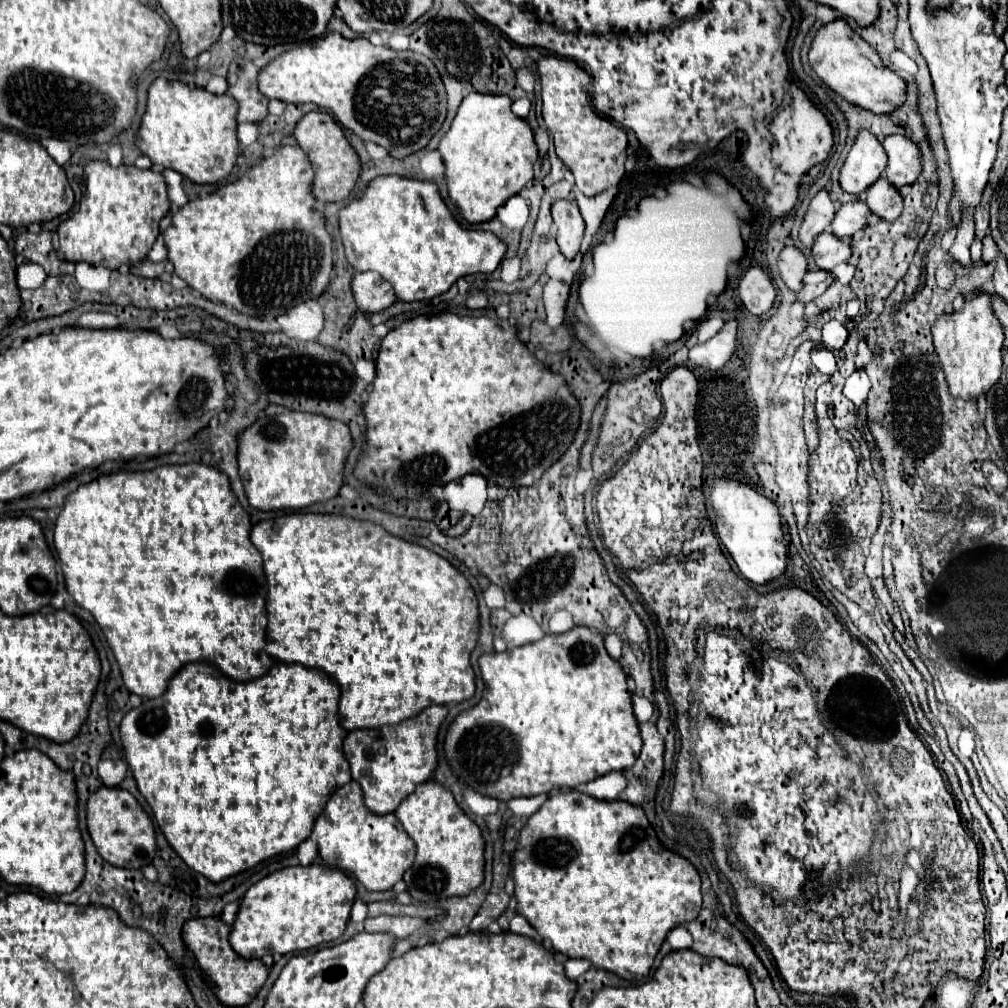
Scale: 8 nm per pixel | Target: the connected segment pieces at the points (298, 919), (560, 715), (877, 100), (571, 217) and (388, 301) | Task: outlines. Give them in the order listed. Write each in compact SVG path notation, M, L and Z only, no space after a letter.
M320 864L288 866L250 886L240 900L236 920L230 930L230 944L246 960L264 954L288 954L310 950L342 936L356 886L342 870Z
M576 626L570 632L546 634L542 640L538 640L534 644L518 646L514 650L482 654L478 658L478 666L480 666L480 672L482 672L482 678L484 678L484 684L486 684L484 696L482 696L482 700L476 706L472 706L470 710L460 712L452 720L452 724L450 724L448 732L446 732L446 738L444 738L444 756L446 756L448 766L452 768L452 772L458 778L464 778L464 784L470 786L472 790L476 790L476 792L480 792L484 796L508 802L508 800L518 798L518 796L550 794L558 786L578 786L578 784L590 782L590 780L594 780L594 778L598 778L602 774L626 770L626 768L630 768L636 762L636 758L640 754L640 748L642 748L642 740L640 740L640 732L638 732L638 722L636 722L634 712L632 712L630 692L626 688L626 674L622 672L622 666L608 656L608 652L604 648L604 638L600 634L594 634L588 628Z
M842 18L828 22L818 30L808 52L808 62L816 76L830 90L840 94L854 106L860 106L874 114L888 114L904 102L906 82L898 74L888 70L878 58L876 50L860 36L856 36L854 30L850 30L850 26Z
M556 200L554 208L552 208L552 218L554 218L554 224L558 228L556 240L558 240L560 252L568 260L572 260L578 254L580 242L584 236L582 214L580 214L578 206L572 204L570 200Z
M358 272L352 278L352 296L358 308L366 314L380 312L396 302L392 286L376 272Z

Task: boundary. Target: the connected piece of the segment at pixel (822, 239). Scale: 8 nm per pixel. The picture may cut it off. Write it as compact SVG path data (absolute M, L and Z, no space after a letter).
M822 232L812 244L812 256L820 270L832 272L834 266L846 262L852 256L852 250L848 244L832 236L832 232Z

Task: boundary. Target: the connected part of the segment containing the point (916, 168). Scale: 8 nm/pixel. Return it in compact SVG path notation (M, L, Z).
M892 134L884 138L882 142L886 156L888 156L888 166L884 170L886 180L894 188L902 188L906 184L912 184L918 174L920 174L920 154L918 146L914 146L912 140L900 134Z

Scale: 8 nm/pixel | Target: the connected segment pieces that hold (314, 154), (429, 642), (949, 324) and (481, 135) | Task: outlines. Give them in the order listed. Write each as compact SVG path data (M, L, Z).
M310 112L302 116L292 134L314 168L314 182L312 182L314 198L324 204L344 200L356 184L356 178L360 174L360 160L352 150L352 146L348 144L348 140L344 138L340 126L326 112Z
M284 514L278 518L268 518L252 526L250 540L262 554L264 576L268 582L266 596L266 612L268 612L268 628L266 628L266 652L274 660L280 662L298 662L310 668L324 670L330 678L334 678L340 686L340 724L346 732L356 728L380 728L386 724L398 724L410 716L416 716L430 704L458 704L474 696L474 670L470 666L470 652L478 640L478 602L474 590L468 580L444 558L438 554L404 542L392 534L388 534L382 526L360 522L340 514Z
M988 294L974 296L972 300L964 302L958 312L942 316L934 324L932 336L938 360L950 388L950 396L962 400L978 400L992 388L992 384L1002 374L1000 350L1004 342L1004 330L992 312L992 302Z
M466 96L450 130L438 144L446 166L448 196L470 224L494 218L498 206L518 194L534 178L534 162L538 160L534 134L526 120L512 114L510 104L512 100L506 96Z

